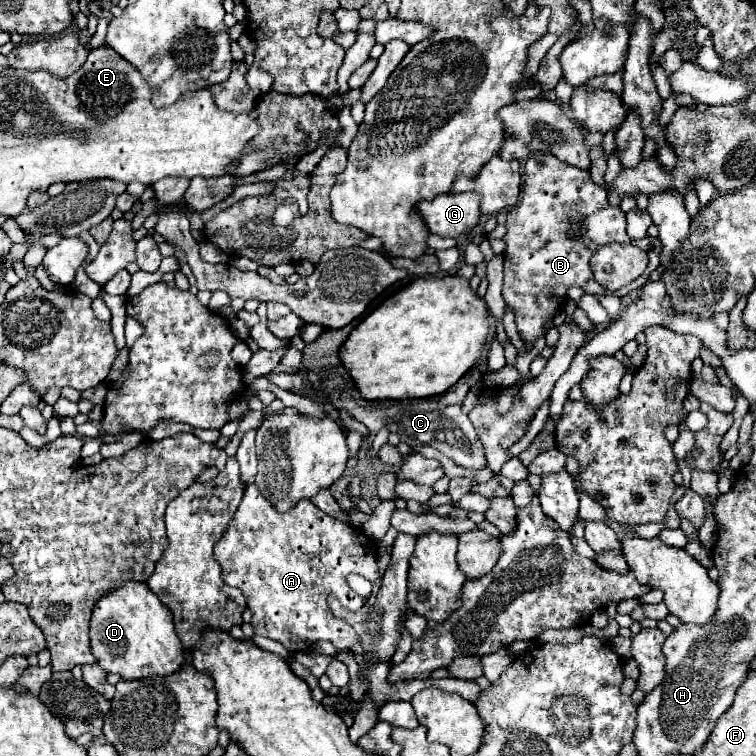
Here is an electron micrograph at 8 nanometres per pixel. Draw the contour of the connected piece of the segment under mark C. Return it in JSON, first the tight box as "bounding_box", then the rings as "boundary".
{"bounding_box":[323,372,487,468],"boundary":[[[331,372],[323,380],[325,394],[333,400],[333,406],[347,410],[355,420],[363,422],[373,434],[381,428],[387,428],[389,432],[397,432],[401,436],[401,442],[421,448],[421,446],[433,446],[445,456],[449,456],[457,466],[463,468],[485,468],[487,458],[483,456],[483,446],[479,444],[479,436],[475,428],[471,426],[469,418],[461,412],[461,406],[439,406],[433,400],[389,400],[385,402],[365,402],[355,388],[355,382],[347,374]]]}

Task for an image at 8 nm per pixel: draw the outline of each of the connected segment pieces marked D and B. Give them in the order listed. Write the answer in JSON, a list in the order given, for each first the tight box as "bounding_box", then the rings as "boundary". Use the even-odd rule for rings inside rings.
[{"bounding_box":[89,582,185,680],"boundary":[[[127,582],[99,598],[91,618],[89,636],[97,664],[105,672],[119,674],[123,680],[169,676],[179,672],[185,664],[185,648],[179,636],[175,636],[171,612],[143,582]]]},{"bounding_box":[503,154,659,342],"boundary":[[[533,154],[527,162],[525,162],[525,182],[523,182],[523,196],[519,206],[515,206],[511,212],[507,212],[507,234],[503,236],[507,248],[505,248],[505,282],[503,282],[503,298],[507,302],[507,306],[515,312],[515,324],[517,330],[521,334],[521,338],[525,342],[535,342],[535,338],[539,334],[543,334],[543,324],[553,318],[561,306],[565,304],[565,296],[567,296],[567,288],[577,284],[581,286],[587,294],[615,294],[619,298],[627,296],[633,290],[643,288],[649,282],[649,274],[659,268],[659,240],[645,236],[639,242],[631,240],[627,236],[625,230],[625,214],[619,206],[611,206],[607,202],[607,190],[603,186],[597,186],[587,170],[579,170],[571,164],[563,164],[561,160],[557,160],[557,156],[551,154]],[[611,242],[619,242],[619,244],[637,244],[641,250],[647,252],[649,258],[649,266],[647,270],[635,279],[633,282],[620,288],[617,292],[609,292],[607,288],[603,288],[591,274],[589,270],[589,260],[595,254],[595,250],[599,246],[611,244]]]}]

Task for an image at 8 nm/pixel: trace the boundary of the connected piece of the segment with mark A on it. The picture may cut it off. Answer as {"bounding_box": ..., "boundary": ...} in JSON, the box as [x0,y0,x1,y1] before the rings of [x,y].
{"bounding_box":[215,484,381,652],"boundary":[[[255,484],[245,490],[245,496],[231,524],[227,526],[223,538],[215,544],[215,560],[221,564],[223,582],[227,586],[237,586],[247,598],[247,608],[253,612],[251,626],[255,634],[281,642],[289,652],[305,650],[305,644],[315,644],[321,640],[333,642],[337,650],[347,650],[353,646],[353,642],[359,642],[357,632],[345,620],[333,616],[327,606],[327,596],[335,594],[350,611],[355,612],[363,608],[368,598],[351,590],[345,578],[347,574],[355,572],[367,578],[369,582],[379,582],[381,576],[377,574],[375,554],[377,546],[373,538],[369,538],[359,528],[353,528],[351,524],[327,516],[325,512],[315,508],[311,500],[301,500],[295,508],[281,514],[259,494]]]}

